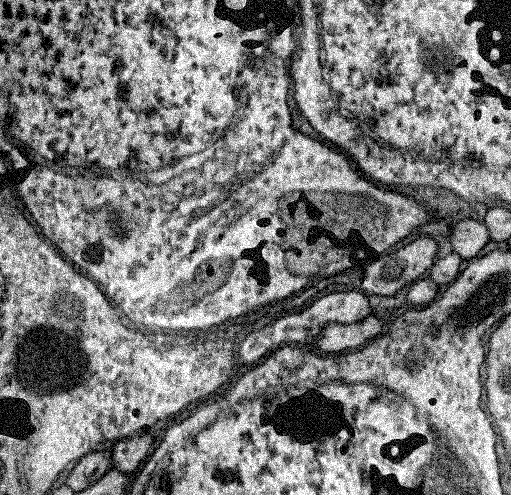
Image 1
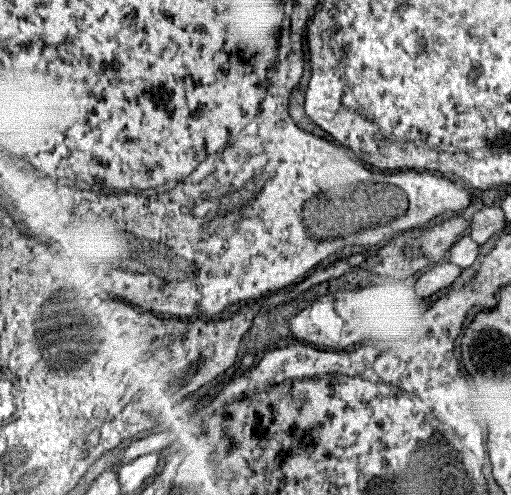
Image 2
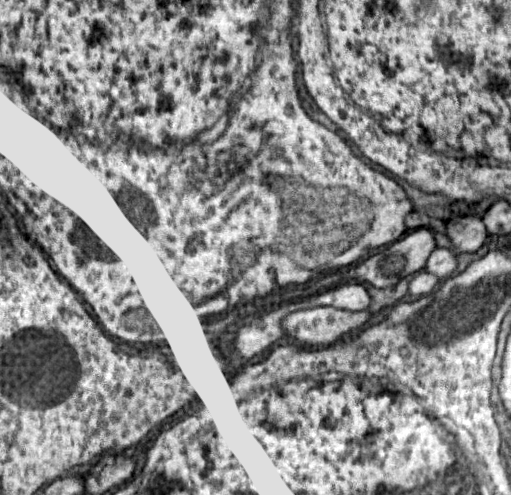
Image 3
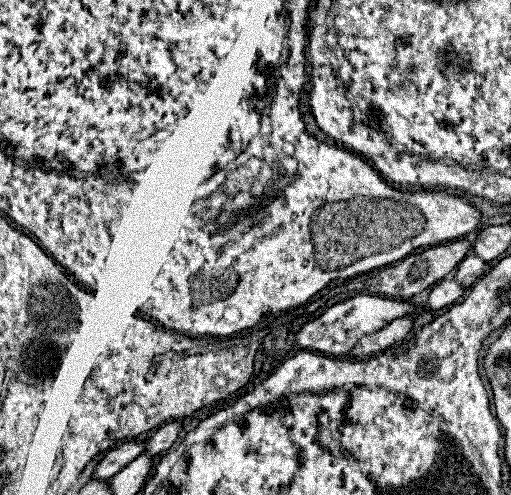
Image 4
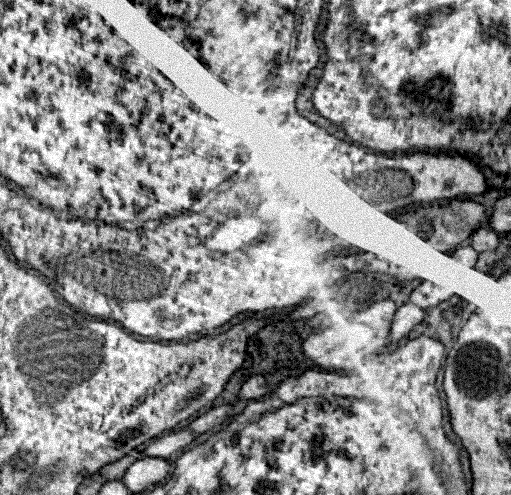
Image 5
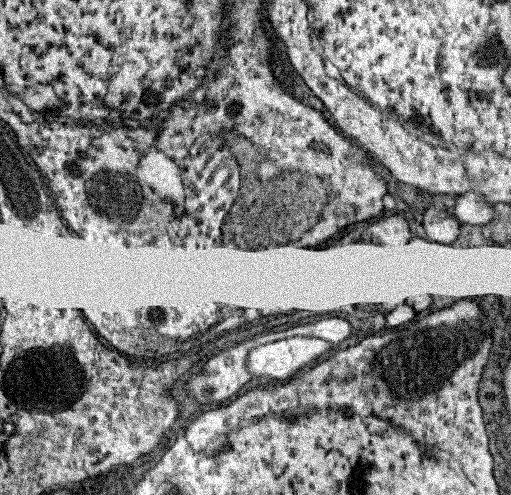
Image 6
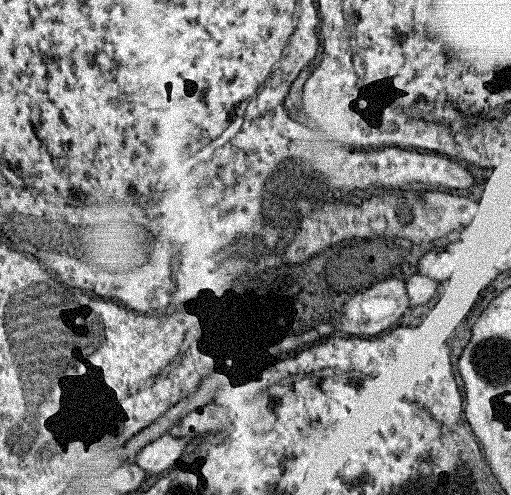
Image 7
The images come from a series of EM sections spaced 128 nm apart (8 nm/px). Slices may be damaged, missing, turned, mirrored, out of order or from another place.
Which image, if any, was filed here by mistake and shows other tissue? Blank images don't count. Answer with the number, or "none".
none

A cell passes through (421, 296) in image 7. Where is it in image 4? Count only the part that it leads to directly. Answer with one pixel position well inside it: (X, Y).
(381, 341)

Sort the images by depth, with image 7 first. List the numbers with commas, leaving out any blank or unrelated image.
7, 5, 2, 4, 1, 3, 6

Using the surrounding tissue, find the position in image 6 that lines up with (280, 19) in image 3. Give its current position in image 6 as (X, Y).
(268, 2)

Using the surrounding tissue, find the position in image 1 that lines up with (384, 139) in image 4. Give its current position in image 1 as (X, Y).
(370, 133)

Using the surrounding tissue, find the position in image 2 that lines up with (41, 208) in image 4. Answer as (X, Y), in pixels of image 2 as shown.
(63, 216)

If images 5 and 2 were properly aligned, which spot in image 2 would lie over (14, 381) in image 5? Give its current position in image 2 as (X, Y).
(22, 369)

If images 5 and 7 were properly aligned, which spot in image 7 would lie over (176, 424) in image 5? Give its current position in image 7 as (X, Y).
(176, 411)

